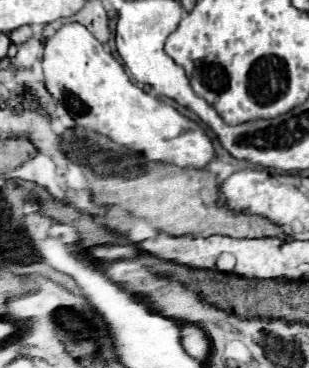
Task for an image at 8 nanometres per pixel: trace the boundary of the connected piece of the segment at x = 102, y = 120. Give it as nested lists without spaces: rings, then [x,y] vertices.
[[[67,23],[55,35],[47,37],[43,47],[43,75],[45,89],[57,103],[61,103],[67,109],[67,113],[73,117],[77,125],[97,131],[137,153],[143,153],[149,161],[163,161],[179,167],[203,167],[209,161],[213,161],[215,153],[211,139],[205,135],[199,123],[183,117],[175,107],[161,103],[159,99],[137,87],[123,71],[123,65],[109,51],[105,51],[103,43],[97,41],[83,25]]]

